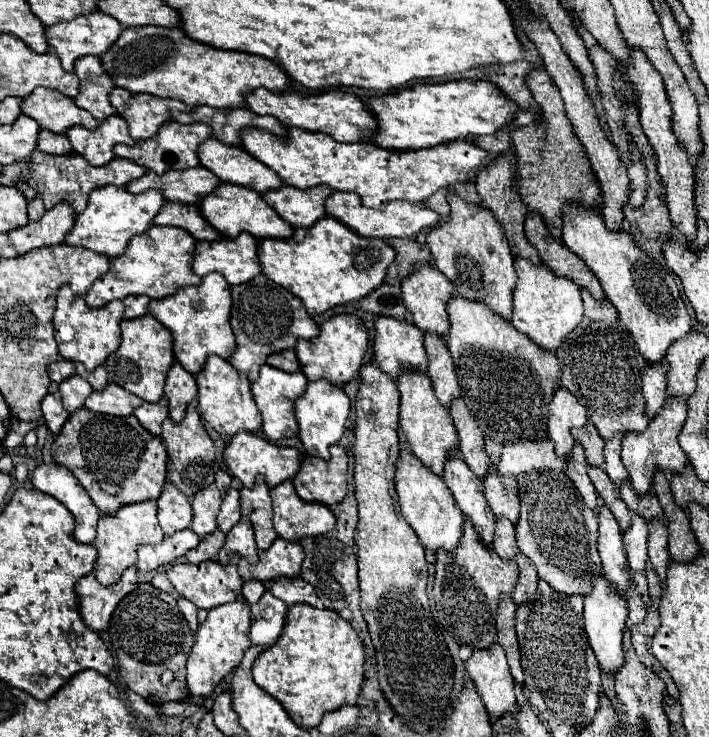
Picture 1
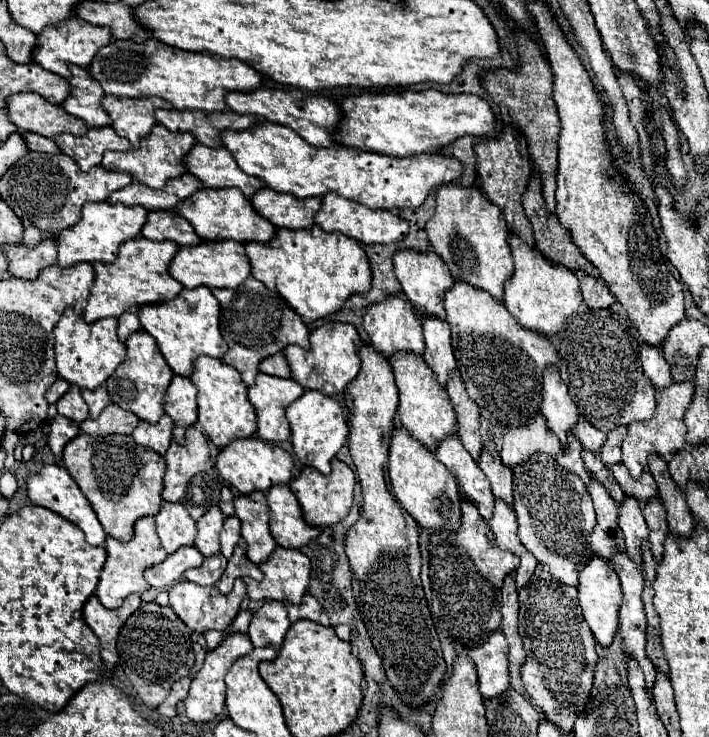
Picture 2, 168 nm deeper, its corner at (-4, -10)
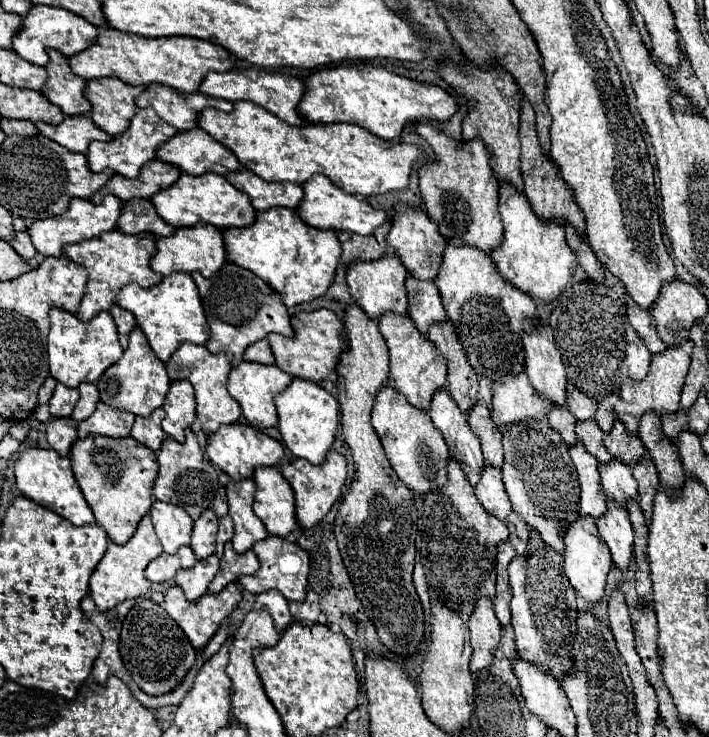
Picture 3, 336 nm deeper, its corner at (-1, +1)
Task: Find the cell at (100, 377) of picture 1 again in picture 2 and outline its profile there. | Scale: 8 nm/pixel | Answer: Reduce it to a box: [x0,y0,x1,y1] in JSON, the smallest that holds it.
[82,385,110,419]

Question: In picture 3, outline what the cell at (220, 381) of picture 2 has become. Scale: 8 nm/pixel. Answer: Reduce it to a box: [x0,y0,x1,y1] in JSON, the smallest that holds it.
[167,342,241,434]

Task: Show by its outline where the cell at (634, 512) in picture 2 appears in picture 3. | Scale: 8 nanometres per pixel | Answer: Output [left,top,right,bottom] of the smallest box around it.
[599,460,637,508]

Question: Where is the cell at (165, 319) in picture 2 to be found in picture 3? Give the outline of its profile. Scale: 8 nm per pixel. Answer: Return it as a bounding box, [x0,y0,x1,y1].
[117,272,209,362]

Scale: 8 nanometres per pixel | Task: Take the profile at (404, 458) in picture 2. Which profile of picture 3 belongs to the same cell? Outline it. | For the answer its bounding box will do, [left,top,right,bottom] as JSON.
[371,388,449,494]

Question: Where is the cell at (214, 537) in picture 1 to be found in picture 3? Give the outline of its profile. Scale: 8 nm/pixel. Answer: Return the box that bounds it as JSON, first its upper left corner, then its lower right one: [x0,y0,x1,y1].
[173,554,219,600]

